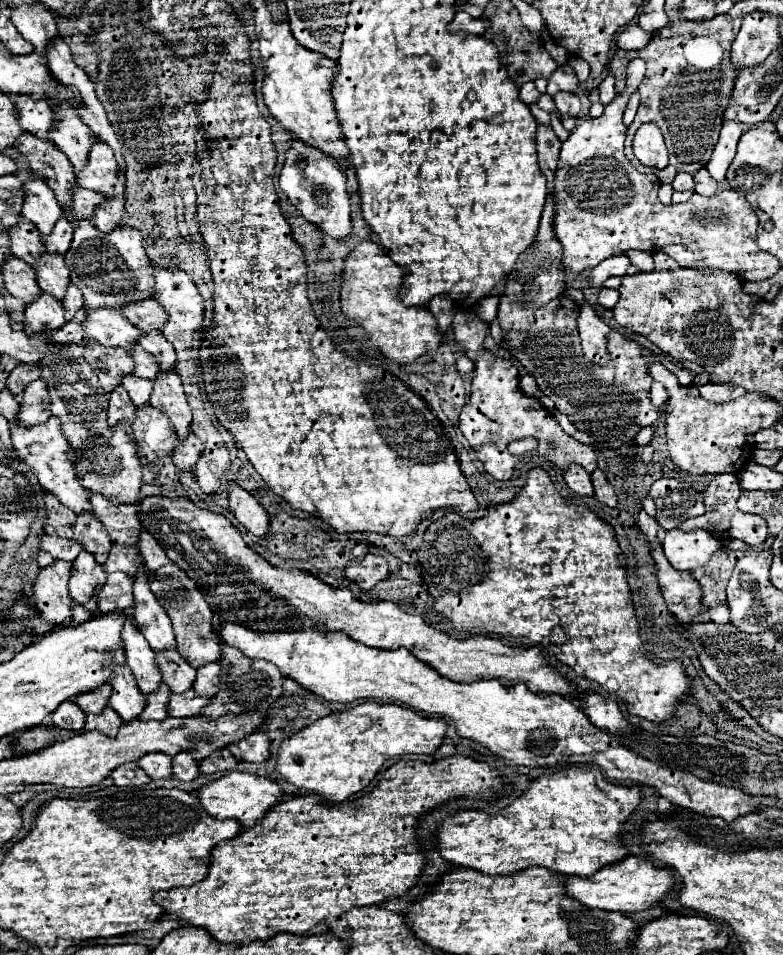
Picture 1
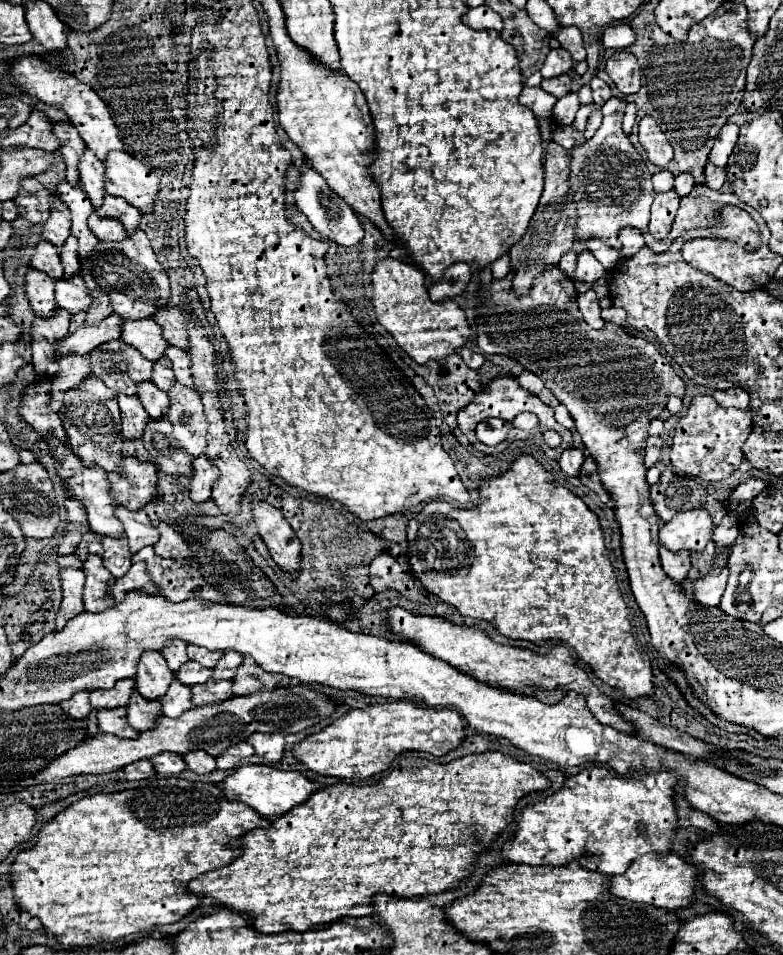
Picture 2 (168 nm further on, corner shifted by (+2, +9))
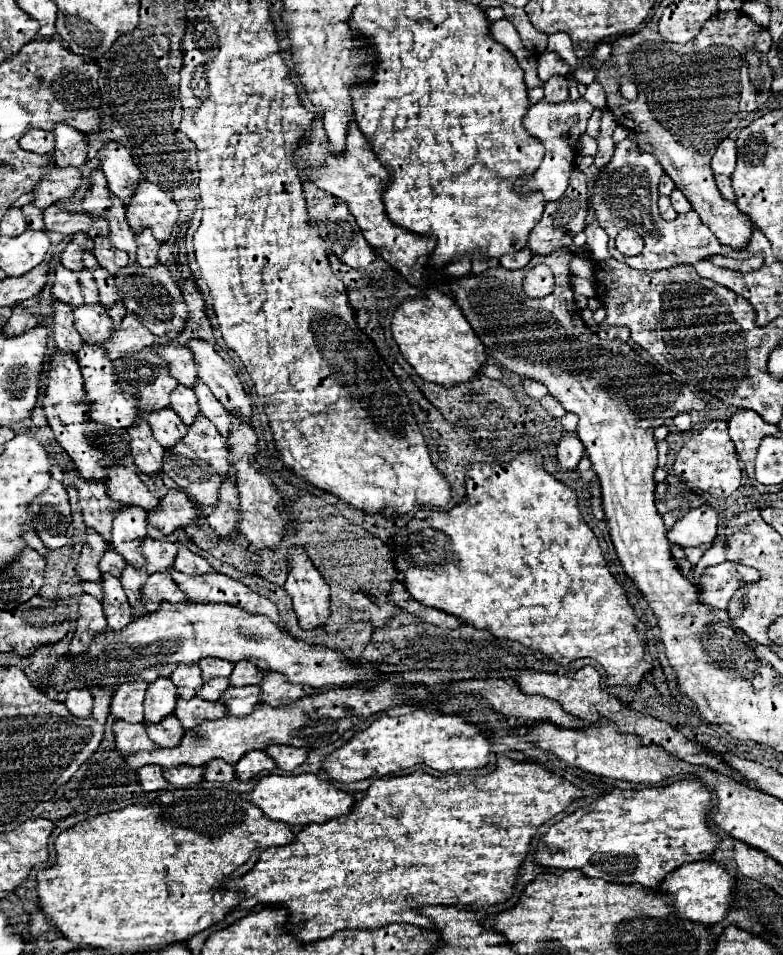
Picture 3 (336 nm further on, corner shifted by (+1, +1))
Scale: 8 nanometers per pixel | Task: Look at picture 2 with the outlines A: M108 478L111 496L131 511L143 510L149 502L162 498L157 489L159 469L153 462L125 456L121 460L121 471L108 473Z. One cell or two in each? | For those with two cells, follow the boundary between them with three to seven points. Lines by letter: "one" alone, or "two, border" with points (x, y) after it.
A: one

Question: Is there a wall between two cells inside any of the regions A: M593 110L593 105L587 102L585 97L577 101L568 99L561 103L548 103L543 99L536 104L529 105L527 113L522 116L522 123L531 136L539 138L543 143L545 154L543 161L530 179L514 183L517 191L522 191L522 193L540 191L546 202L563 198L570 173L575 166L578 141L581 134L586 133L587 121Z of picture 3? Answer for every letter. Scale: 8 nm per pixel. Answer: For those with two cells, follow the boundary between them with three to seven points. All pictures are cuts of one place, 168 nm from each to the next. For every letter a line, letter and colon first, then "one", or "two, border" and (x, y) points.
A: one

